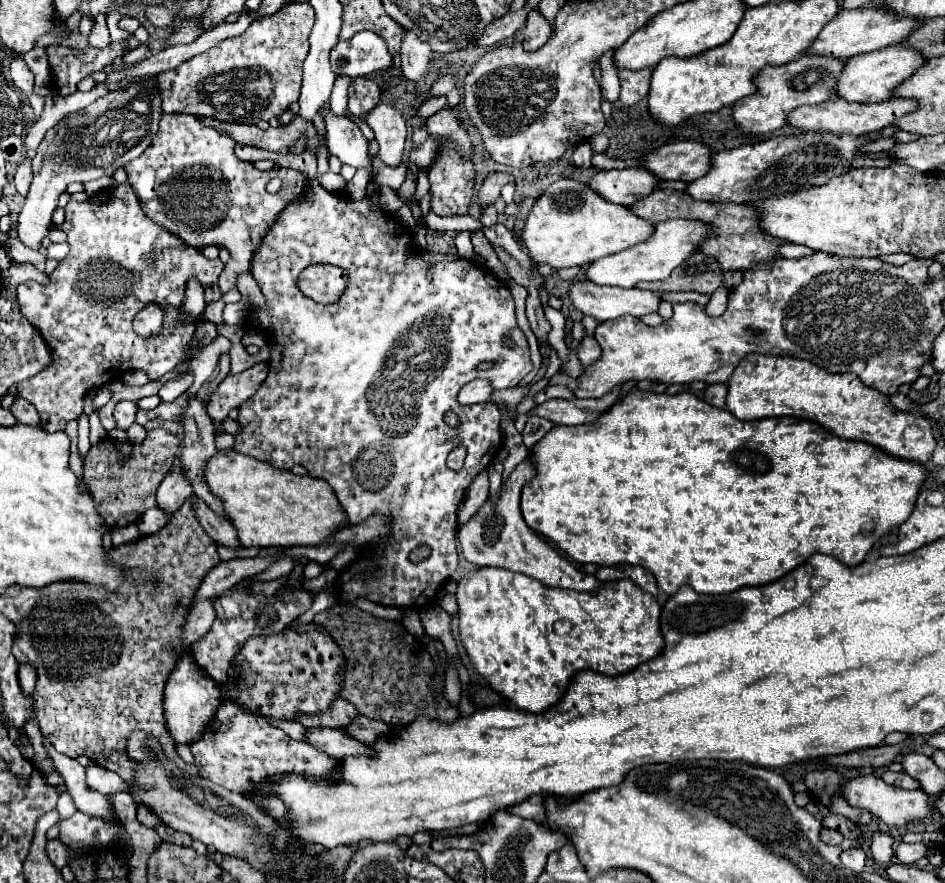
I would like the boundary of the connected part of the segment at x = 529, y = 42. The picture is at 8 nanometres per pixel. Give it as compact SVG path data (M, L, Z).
M538 7L532 9L528 13L526 27L524 27L524 49L536 51L550 39L550 35L552 35L552 25L548 23L548 19L540 13Z

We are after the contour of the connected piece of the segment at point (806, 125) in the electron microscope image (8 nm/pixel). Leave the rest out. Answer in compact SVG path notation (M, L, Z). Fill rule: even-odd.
M830 99L824 103L816 103L816 105L804 105L800 109L794 109L788 115L788 125L808 133L808 131L822 131L822 133L836 133L836 135L868 135L868 133L878 133L880 129L888 127L894 123L894 119L900 119L904 113L914 111L916 101L908 101L908 99L888 99L884 103L868 103L868 107L860 105L860 103L840 103L840 99Z

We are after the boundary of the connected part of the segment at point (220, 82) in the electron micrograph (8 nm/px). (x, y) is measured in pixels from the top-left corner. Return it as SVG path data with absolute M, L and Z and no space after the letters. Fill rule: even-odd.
M286 3L278 13L258 17L250 27L232 39L224 39L216 47L190 57L176 69L160 73L158 83L162 87L162 111L164 113L192 113L192 115L216 115L216 119L228 119L234 123L256 125L258 121L270 121L288 109L300 95L302 63L308 55L308 35L312 29L312 5L310 3Z

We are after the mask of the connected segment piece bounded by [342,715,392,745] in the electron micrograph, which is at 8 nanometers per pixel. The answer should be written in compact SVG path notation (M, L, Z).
M356 715L350 725L342 727L342 731L348 733L350 737L354 737L354 739L366 743L366 745L370 745L370 743L376 741L376 737L390 733L392 727L388 727L386 723L380 723L380 721L372 721L368 717L364 717L364 715Z

